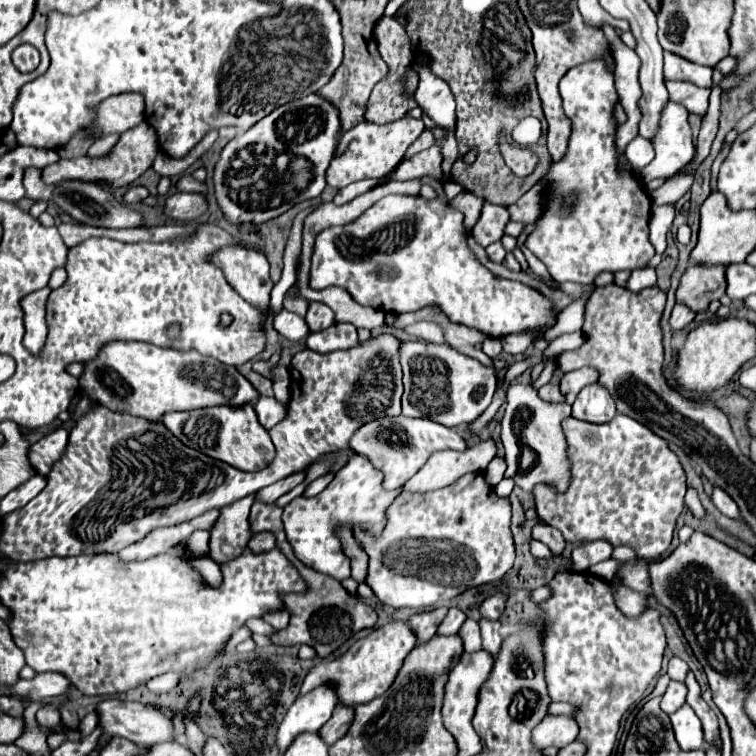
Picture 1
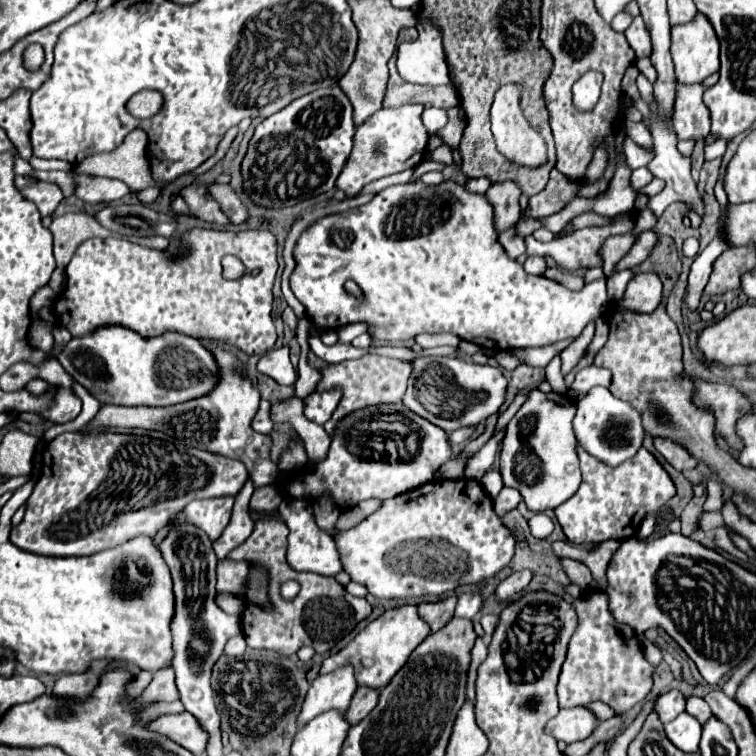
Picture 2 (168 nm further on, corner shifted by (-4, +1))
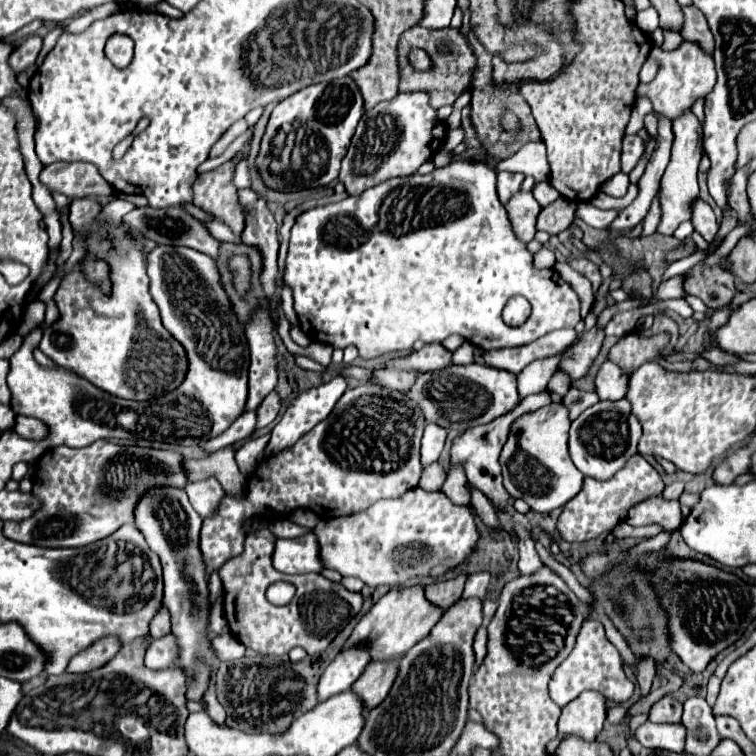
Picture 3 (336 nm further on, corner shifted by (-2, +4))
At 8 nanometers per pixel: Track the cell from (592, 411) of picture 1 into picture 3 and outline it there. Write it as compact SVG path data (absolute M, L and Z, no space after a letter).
M628 399L620 401L598 401L588 407L570 427L570 455L574 465L588 477L610 479L614 471L622 469L624 463L638 451L642 437L642 425L634 419Z

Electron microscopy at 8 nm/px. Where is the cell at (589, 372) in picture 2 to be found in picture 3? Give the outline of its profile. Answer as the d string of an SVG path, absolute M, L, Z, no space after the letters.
M604 361L602 367L598 369L594 377L594 387L600 399L624 399L626 387L628 387L628 377L622 373L622 369L610 361Z

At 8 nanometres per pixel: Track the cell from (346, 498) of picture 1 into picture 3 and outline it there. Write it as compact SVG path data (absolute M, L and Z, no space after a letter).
M308 533L294 539L278 539L272 555L274 567L282 573L320 573L324 569L320 561L320 547L316 535Z

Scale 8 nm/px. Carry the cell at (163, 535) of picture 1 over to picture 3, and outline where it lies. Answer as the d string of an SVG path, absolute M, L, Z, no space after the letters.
M210 477L210 479L204 479L204 481L196 481L196 483L190 483L186 487L186 493L190 497L190 503L192 507L198 511L198 515L202 519L208 519L210 515L216 515L218 511L218 501L226 495L220 487L220 483Z

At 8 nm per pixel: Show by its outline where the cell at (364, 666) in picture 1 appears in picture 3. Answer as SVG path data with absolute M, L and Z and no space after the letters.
M422 585L404 587L404 589L390 589L360 619L360 623L356 625L356 629L352 631L352 635L344 643L344 649L356 647L360 643L368 643L372 661L378 661L378 659L400 659L400 657L406 655L406 651L410 647L414 647L420 639L424 639L430 633L430 629L438 623L440 617L442 617L442 611L426 601Z

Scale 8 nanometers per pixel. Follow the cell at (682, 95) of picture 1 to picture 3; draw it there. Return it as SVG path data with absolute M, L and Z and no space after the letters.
M686 111L686 115L680 115L678 119L674 119L672 129L676 139L672 145L672 159L662 177L662 193L660 193L662 221L658 225L658 233L664 233L664 235L672 235L682 221L690 219L690 205L698 197L696 173L698 173L698 163L702 153L702 123L692 111Z

